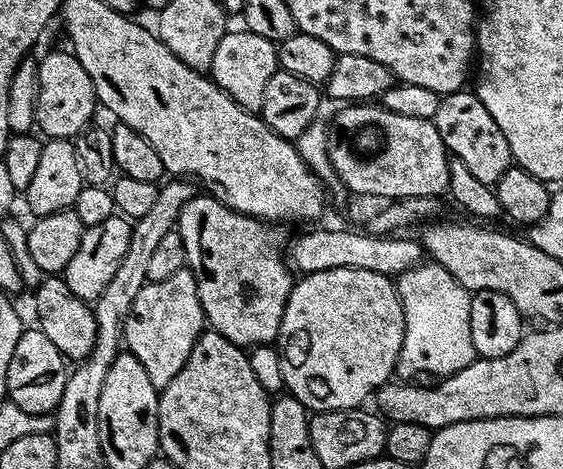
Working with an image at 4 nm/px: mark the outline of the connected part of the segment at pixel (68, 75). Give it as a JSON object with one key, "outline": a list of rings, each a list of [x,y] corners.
{"outline":[[[54,50],[46,54],[38,68],[38,107],[36,108],[36,126],[47,139],[73,139],[81,130],[91,125],[96,107],[94,85],[84,72],[80,60],[73,53]]]}

